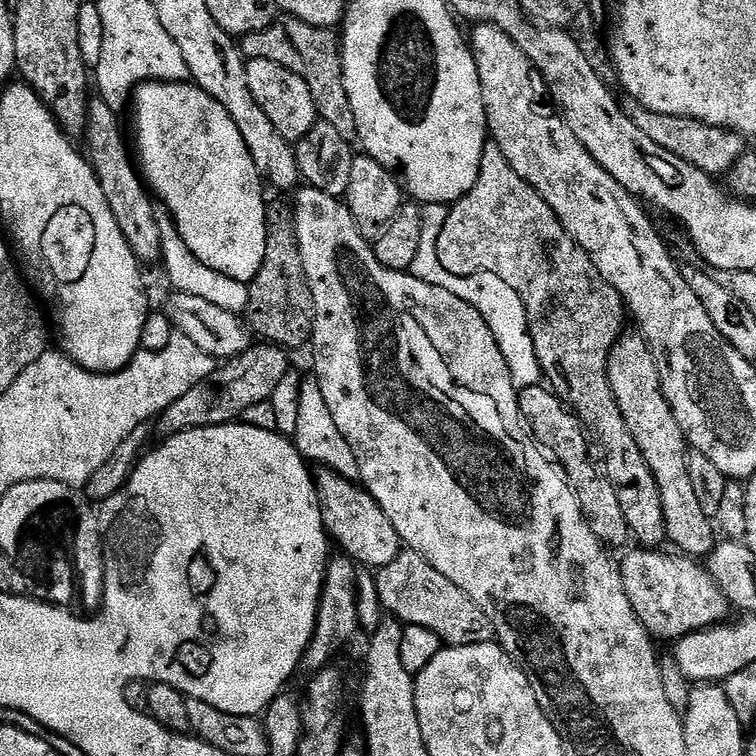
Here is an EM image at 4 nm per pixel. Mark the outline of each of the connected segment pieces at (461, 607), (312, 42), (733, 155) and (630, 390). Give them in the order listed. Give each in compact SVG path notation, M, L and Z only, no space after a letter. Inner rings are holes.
M404 550L384 568L375 573L377 592L383 604L383 611L391 614L405 625L426 626L440 636L445 645L474 646L489 643L496 635L496 628L490 622L486 610L466 594L458 590L450 578L438 574L422 554Z
M285 15L266 26L266 30L258 30L243 37L238 47L248 60L278 62L278 66L298 74L298 78L302 78L302 82L310 86L317 117L323 123L334 126L334 130L338 130L338 134L342 134L342 138L349 142L357 139L354 110L350 107L350 98L346 94L340 40L333 29L315 28L298 18Z
M635 102L629 103L626 111L628 116L662 150L682 158L682 162L690 162L690 166L698 166L707 176L713 178L723 177L743 154L746 147L745 137L738 132L729 132L727 128L715 128L709 124L703 124L697 120L690 120L686 116L667 116L666 114L654 114Z
M625 331L612 347L612 353L608 355L608 381L630 426L630 434L634 434L634 442L638 442L638 450L642 450L642 458L646 458L646 464L650 466L658 482L667 539L673 540L680 547L677 549L689 557L707 557L714 547L714 524L704 513L702 506L698 506L698 494L694 494L694 486L690 486L690 445L660 388L660 375L654 362L654 354L639 331Z

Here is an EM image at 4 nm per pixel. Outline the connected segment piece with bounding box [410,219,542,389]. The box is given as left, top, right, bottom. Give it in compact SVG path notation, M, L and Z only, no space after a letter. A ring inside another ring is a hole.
M429 219L424 225L422 242L418 248L418 258L414 258L410 269L411 275L420 280L430 282L439 288L450 290L462 302L473 304L482 314L482 318L490 326L512 374L512 381L516 383L517 389L529 388L541 383L542 373L540 371L540 359L534 346L534 338L528 329L528 315L522 298L514 290L514 286L506 286L498 274L481 274L479 276L455 276L446 270L446 266L438 258L438 242L442 224L439 219Z

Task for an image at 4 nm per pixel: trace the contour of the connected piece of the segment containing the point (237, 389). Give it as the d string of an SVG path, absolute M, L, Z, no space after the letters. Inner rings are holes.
M261 343L261 348L249 347L248 351L217 367L210 379L191 388L178 402L174 402L159 417L158 423L165 437L176 435L186 428L205 428L219 424L231 424L239 421L250 406L260 402L271 401L274 390L283 380L288 379L290 365L289 353L285 349L271 343Z

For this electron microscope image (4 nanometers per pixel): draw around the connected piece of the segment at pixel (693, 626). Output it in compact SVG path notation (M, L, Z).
M636 550L619 565L624 589L634 614L648 635L657 641L675 642L691 632L700 632L729 619L730 605L707 567L684 554L667 556L664 550Z

